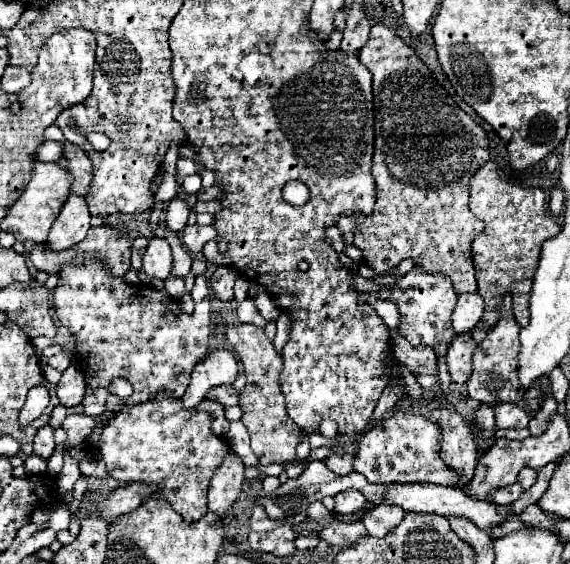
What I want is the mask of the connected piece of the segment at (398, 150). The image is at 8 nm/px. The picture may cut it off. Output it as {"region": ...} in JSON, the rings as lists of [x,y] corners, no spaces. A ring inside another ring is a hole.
{"region":[[[384,25],[370,29],[370,39],[358,53],[360,63],[372,73],[374,89],[374,159],[372,175],[376,181],[376,205],[368,217],[352,217],[356,223],[354,245],[362,251],[364,263],[374,273],[386,273],[402,259],[412,259],[426,273],[448,277],[456,293],[474,293],[476,277],[470,257],[472,239],[484,223],[468,207],[470,177],[488,161],[488,137],[484,129],[466,115],[450,95],[438,85],[420,57]]]}

